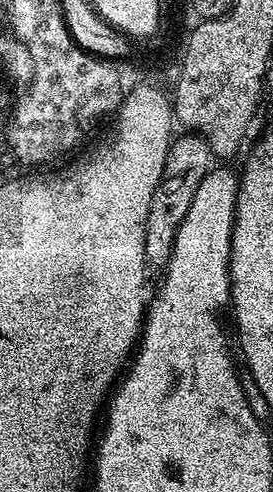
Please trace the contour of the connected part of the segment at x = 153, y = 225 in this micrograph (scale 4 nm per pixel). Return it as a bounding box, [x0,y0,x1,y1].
[144,132,212,267]

